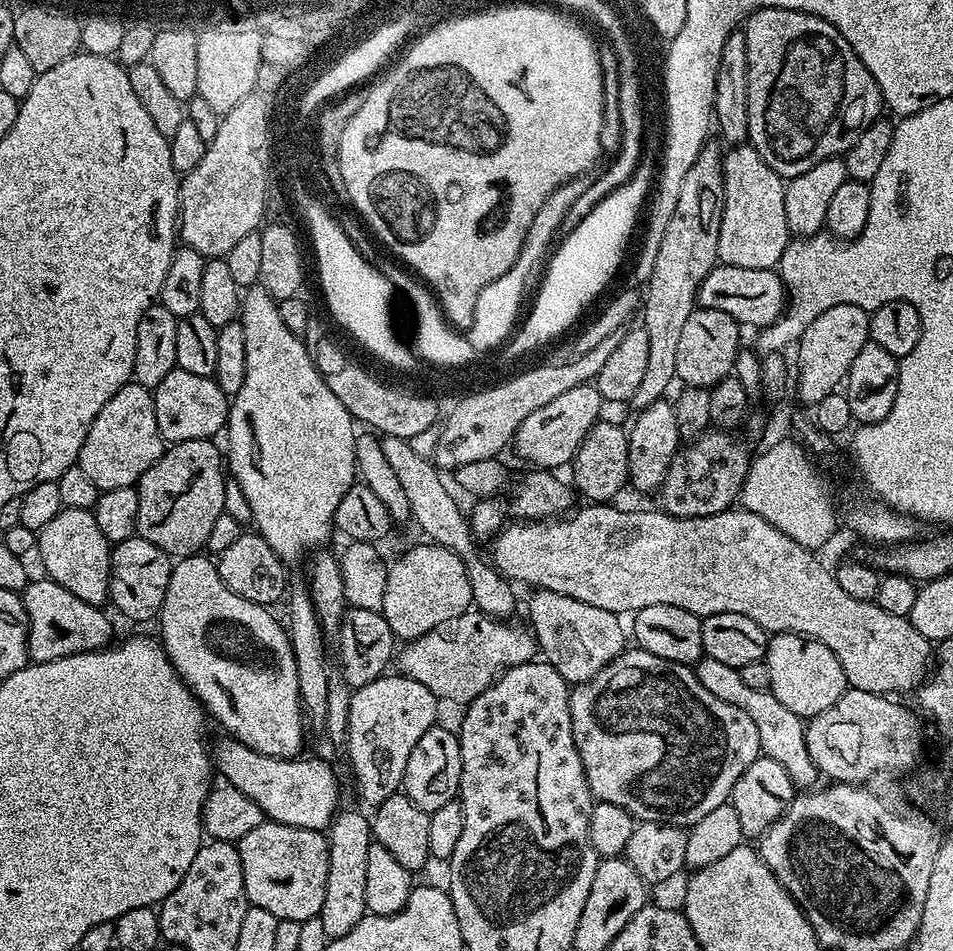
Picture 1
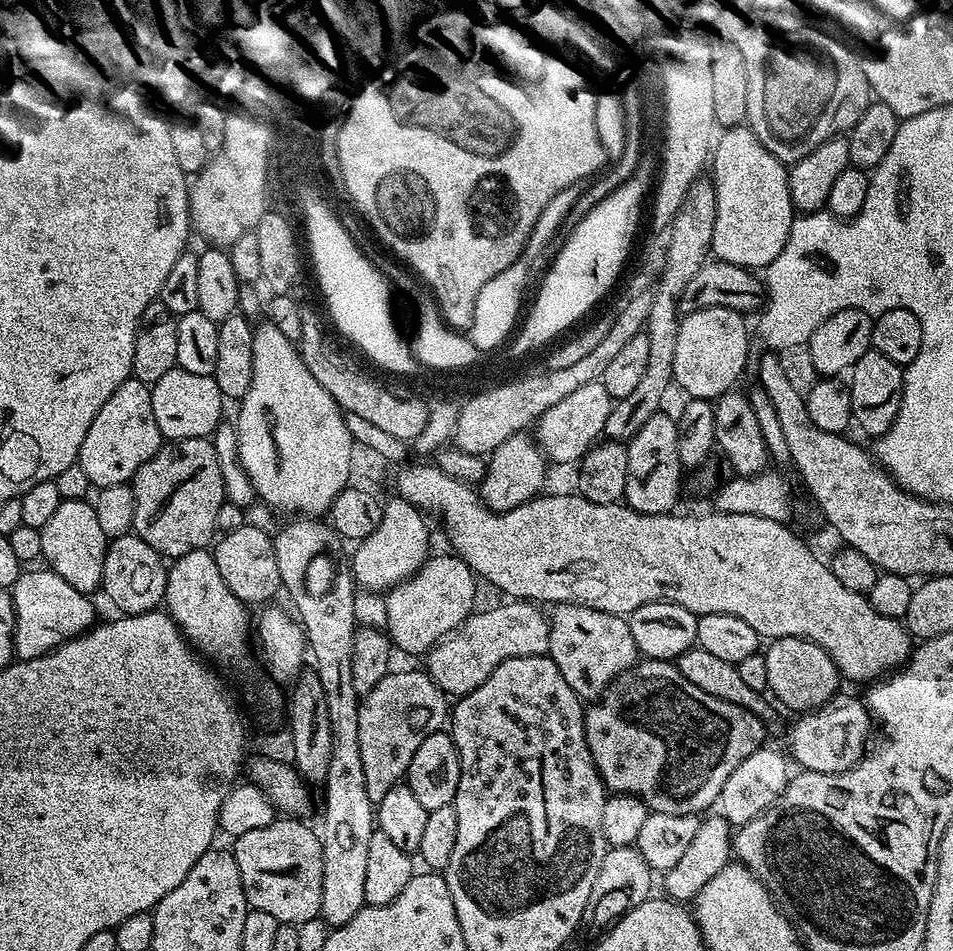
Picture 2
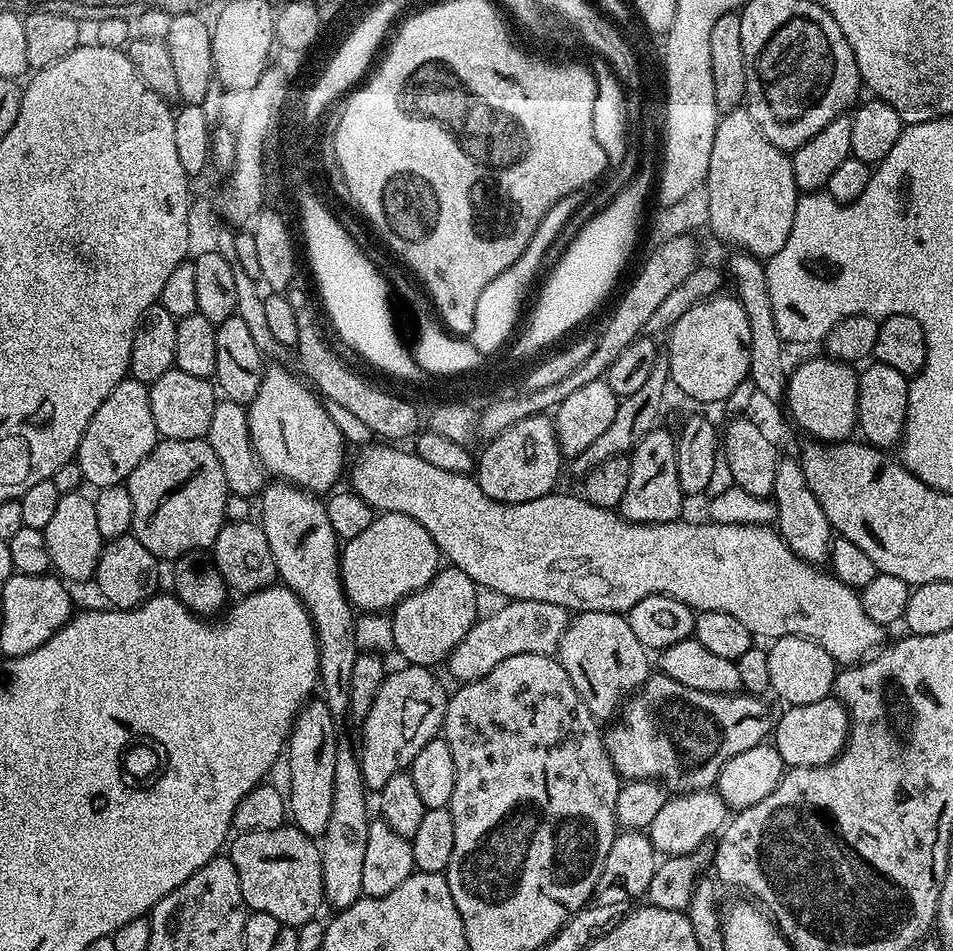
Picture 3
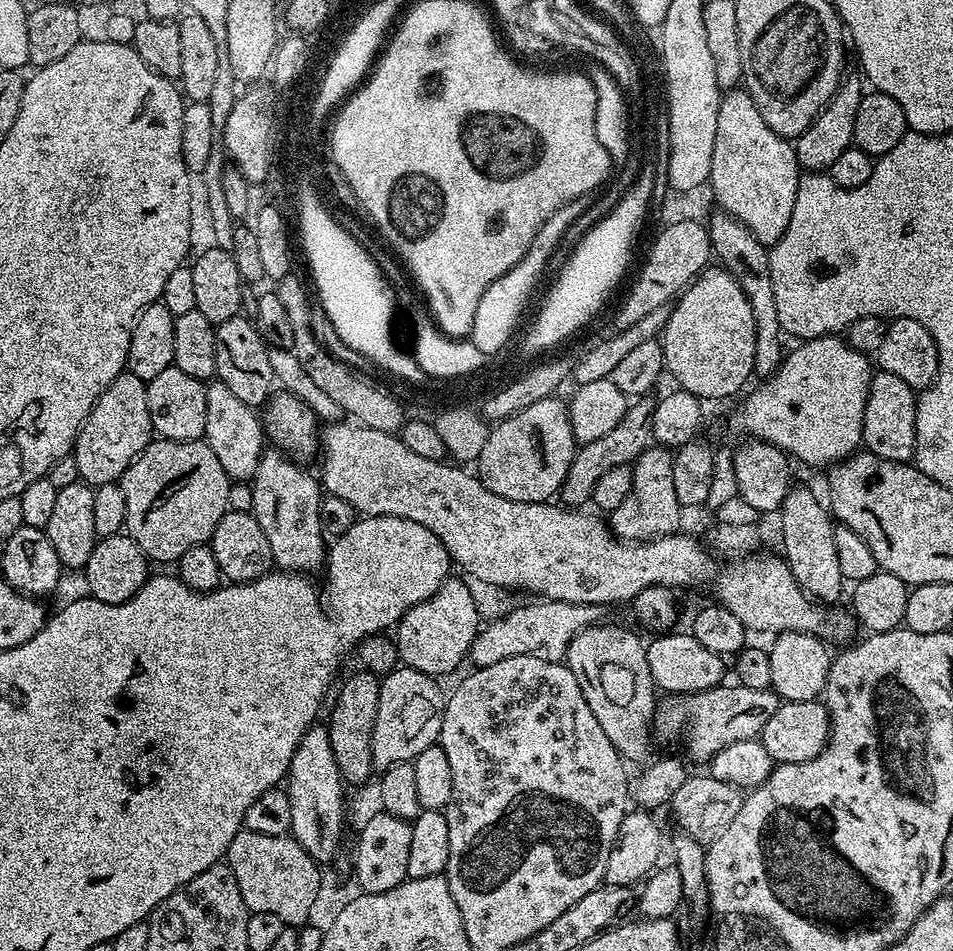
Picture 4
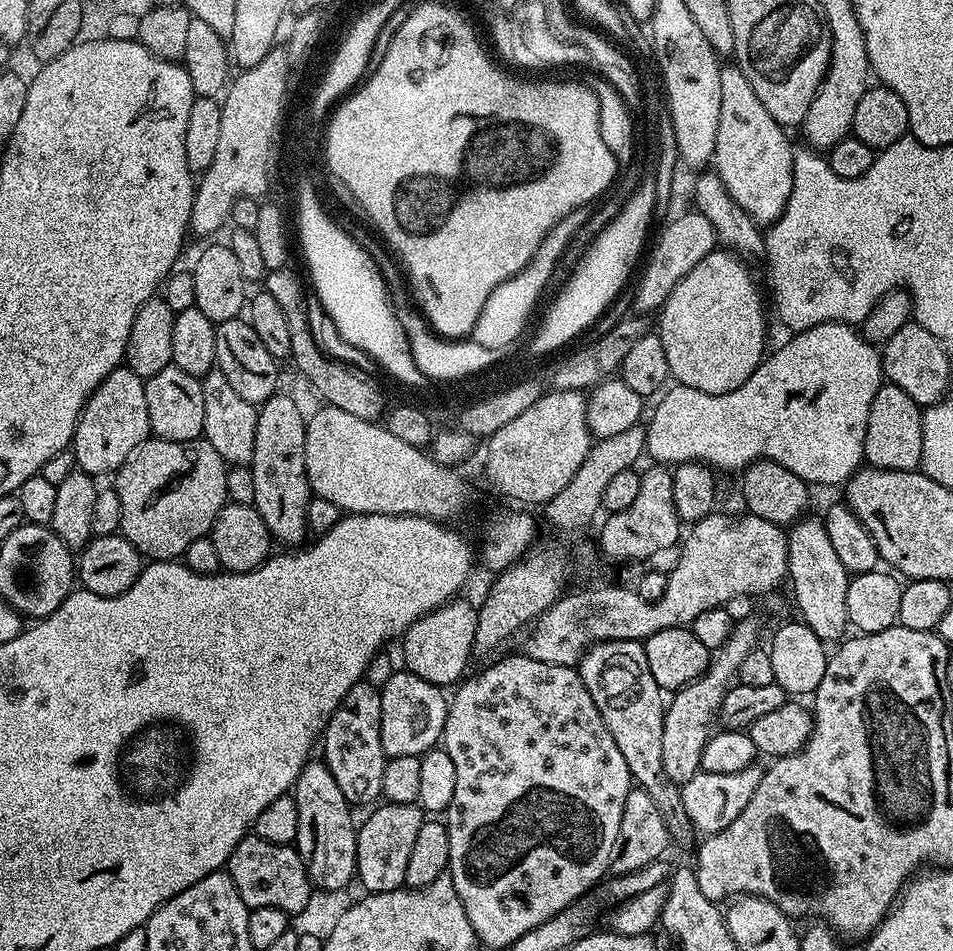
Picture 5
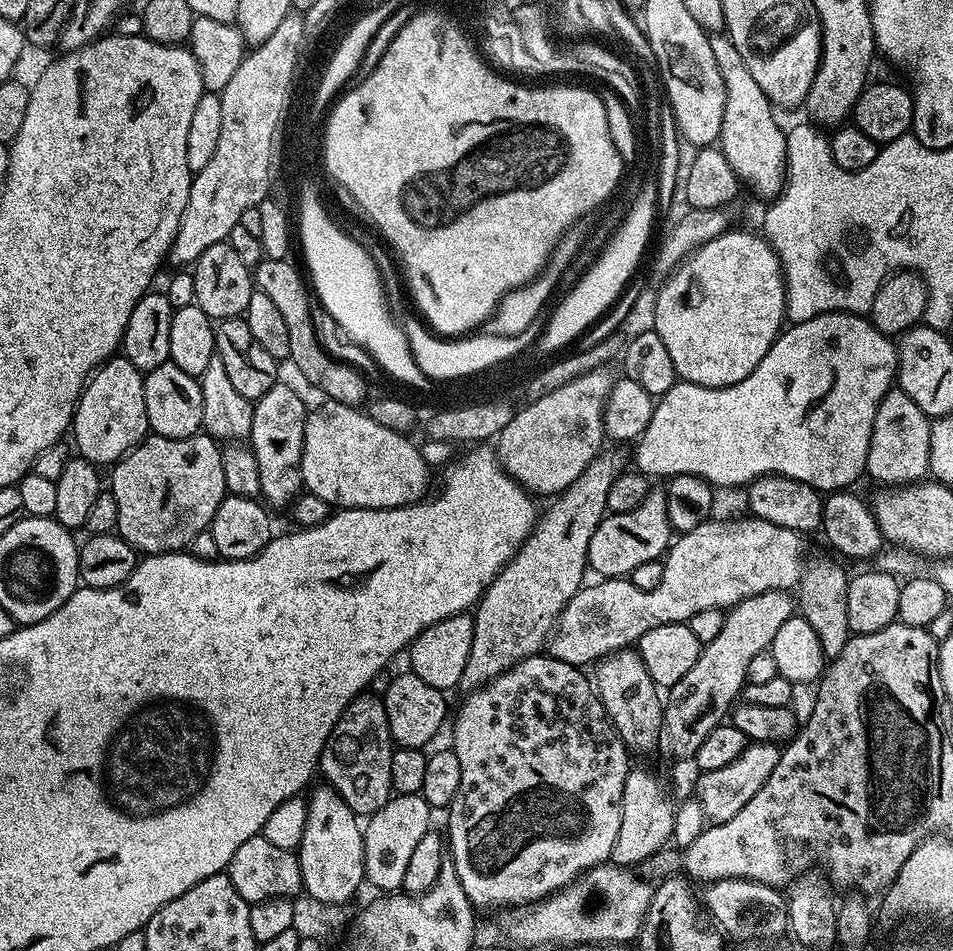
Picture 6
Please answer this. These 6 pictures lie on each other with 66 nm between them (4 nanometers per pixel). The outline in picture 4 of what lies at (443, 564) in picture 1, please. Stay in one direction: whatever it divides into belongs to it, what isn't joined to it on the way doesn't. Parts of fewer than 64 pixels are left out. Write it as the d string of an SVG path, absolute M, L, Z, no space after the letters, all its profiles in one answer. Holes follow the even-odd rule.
M445 580L435 594L426 598L426 602L418 602L418 606L406 610L404 617L395 625L394 641L399 663L403 667L441 678L450 675L463 660L469 659L474 638L482 627L482 619L476 596L472 593L473 585L464 580Z

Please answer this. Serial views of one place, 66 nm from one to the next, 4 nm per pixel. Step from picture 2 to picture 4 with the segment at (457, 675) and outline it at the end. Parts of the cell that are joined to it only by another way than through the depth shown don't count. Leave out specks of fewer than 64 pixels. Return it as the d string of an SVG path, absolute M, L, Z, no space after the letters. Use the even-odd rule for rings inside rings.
M541 599L536 604L524 604L501 620L492 620L483 625L474 638L470 660L476 668L494 666L502 658L515 656L537 656L546 662L561 663L567 654L567 647L580 632L592 625L599 625L605 619L605 609L598 604L571 604L557 600Z

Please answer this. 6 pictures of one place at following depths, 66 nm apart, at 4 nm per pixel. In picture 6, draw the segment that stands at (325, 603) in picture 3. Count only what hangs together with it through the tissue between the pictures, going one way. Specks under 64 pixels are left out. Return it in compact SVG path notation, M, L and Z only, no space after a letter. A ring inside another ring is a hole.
M278 382L262 398L254 401L254 422L250 447L258 462L260 496L265 505L273 509L287 509L302 492L300 467L302 466L302 446L304 445L304 427L309 409L304 408L304 400L284 382Z

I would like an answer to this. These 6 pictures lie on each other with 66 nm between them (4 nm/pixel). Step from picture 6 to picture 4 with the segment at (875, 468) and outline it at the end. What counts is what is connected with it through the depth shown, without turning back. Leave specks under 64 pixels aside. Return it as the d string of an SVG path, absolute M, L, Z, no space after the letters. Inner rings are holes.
M877 371L870 382L866 398L866 414L862 414L862 444L878 458L908 462L916 455L917 393L902 378Z

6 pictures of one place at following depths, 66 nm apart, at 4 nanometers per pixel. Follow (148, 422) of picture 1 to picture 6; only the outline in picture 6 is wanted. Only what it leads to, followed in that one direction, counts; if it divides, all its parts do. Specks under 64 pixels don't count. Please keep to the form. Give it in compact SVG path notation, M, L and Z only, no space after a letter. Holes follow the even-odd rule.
M122 354L104 361L89 376L80 401L76 403L70 429L70 436L76 439L76 448L80 451L77 453L83 459L97 466L111 466L149 435L144 377L145 373L135 368Z

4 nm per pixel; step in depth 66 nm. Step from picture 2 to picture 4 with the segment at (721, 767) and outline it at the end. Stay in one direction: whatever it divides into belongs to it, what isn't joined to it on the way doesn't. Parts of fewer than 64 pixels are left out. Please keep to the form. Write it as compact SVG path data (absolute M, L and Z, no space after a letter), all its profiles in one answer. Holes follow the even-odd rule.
M713 686L698 692L668 694L657 703L652 716L651 731L655 739L681 740L688 751L687 759L707 762L718 754L718 750L726 750L734 742L746 742L757 739L760 731L770 722L770 718L780 709L781 699L772 691L750 690L733 686Z

